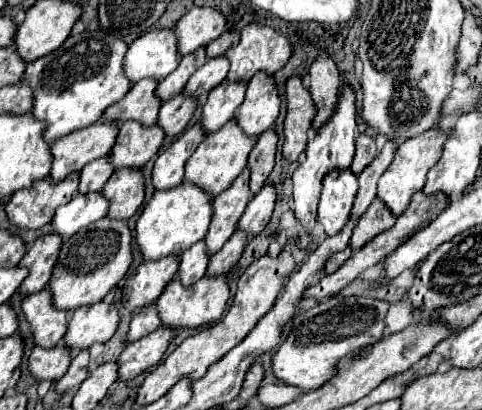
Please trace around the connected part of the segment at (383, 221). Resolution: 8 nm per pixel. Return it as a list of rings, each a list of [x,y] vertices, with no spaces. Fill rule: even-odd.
[[[374,200],[370,204],[370,208],[360,216],[356,228],[352,230],[352,240],[350,240],[350,246],[356,250],[356,248],[362,248],[368,240],[372,240],[374,236],[378,236],[380,232],[384,232],[386,228],[394,226],[396,222],[396,216],[390,214],[390,208],[386,208],[386,204],[382,200]]]

